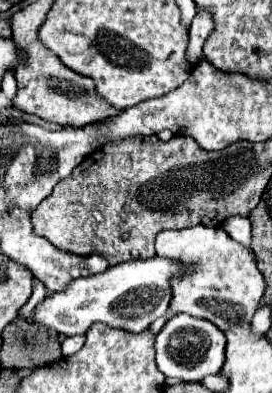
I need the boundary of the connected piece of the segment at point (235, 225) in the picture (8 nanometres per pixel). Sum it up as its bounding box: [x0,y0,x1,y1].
[223,215,251,248]

